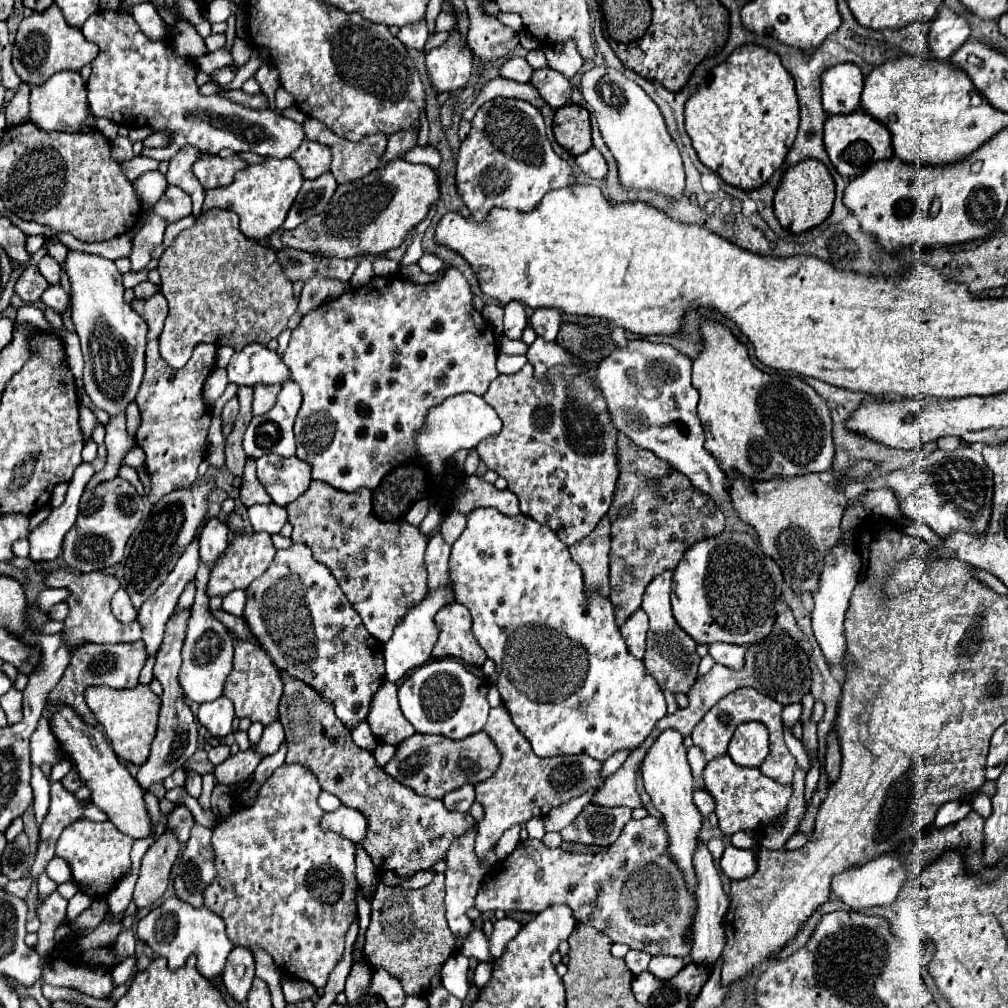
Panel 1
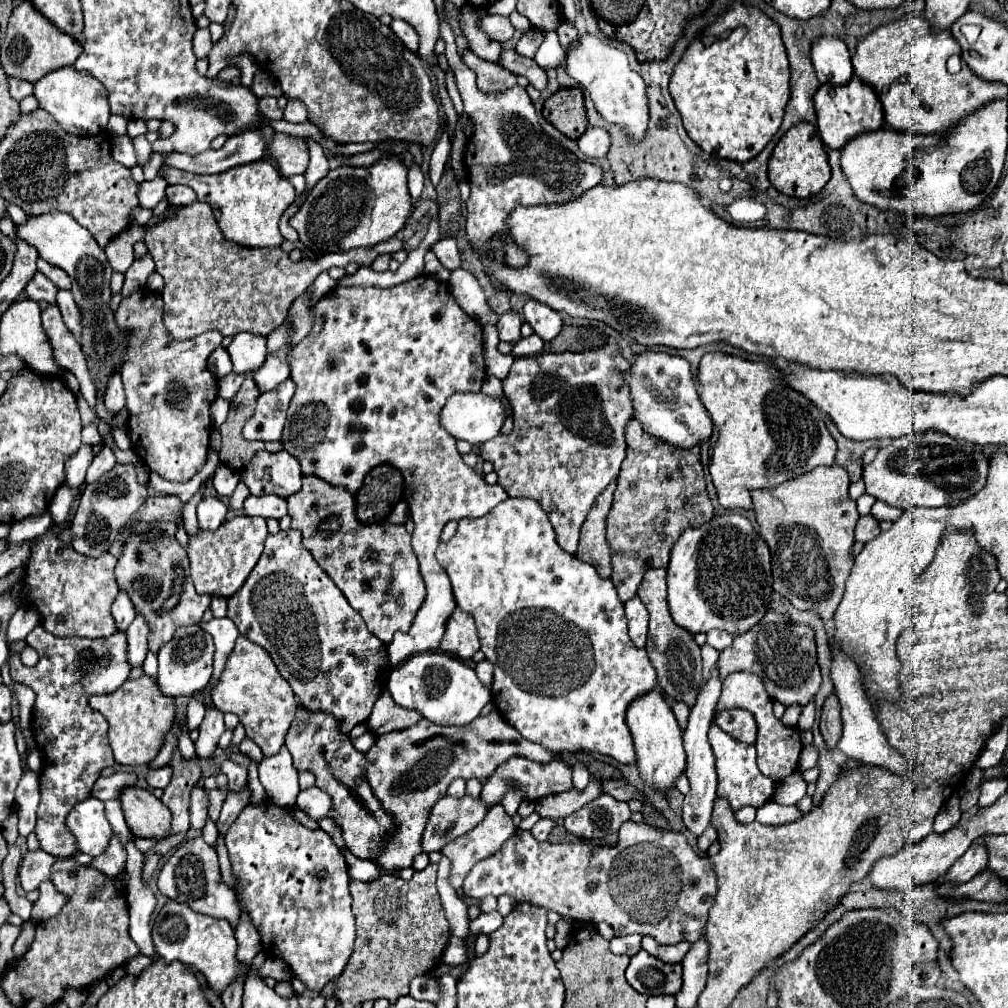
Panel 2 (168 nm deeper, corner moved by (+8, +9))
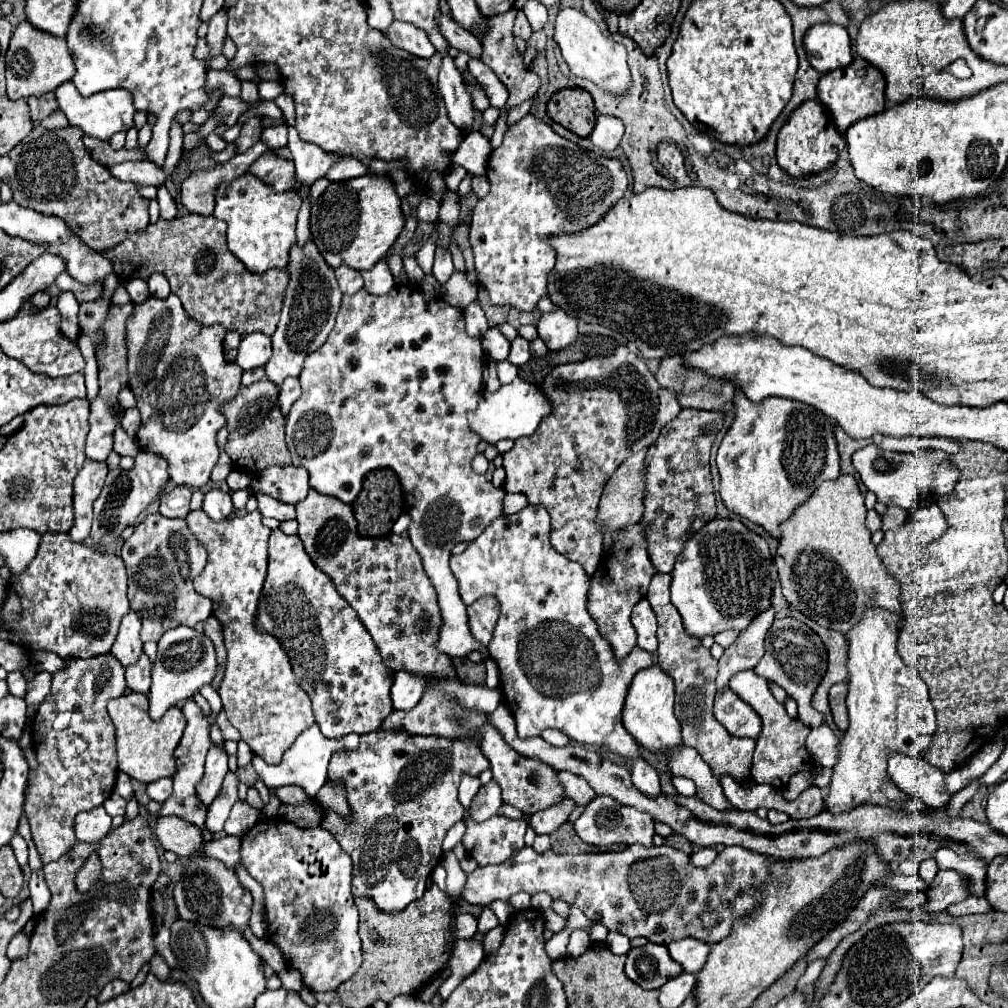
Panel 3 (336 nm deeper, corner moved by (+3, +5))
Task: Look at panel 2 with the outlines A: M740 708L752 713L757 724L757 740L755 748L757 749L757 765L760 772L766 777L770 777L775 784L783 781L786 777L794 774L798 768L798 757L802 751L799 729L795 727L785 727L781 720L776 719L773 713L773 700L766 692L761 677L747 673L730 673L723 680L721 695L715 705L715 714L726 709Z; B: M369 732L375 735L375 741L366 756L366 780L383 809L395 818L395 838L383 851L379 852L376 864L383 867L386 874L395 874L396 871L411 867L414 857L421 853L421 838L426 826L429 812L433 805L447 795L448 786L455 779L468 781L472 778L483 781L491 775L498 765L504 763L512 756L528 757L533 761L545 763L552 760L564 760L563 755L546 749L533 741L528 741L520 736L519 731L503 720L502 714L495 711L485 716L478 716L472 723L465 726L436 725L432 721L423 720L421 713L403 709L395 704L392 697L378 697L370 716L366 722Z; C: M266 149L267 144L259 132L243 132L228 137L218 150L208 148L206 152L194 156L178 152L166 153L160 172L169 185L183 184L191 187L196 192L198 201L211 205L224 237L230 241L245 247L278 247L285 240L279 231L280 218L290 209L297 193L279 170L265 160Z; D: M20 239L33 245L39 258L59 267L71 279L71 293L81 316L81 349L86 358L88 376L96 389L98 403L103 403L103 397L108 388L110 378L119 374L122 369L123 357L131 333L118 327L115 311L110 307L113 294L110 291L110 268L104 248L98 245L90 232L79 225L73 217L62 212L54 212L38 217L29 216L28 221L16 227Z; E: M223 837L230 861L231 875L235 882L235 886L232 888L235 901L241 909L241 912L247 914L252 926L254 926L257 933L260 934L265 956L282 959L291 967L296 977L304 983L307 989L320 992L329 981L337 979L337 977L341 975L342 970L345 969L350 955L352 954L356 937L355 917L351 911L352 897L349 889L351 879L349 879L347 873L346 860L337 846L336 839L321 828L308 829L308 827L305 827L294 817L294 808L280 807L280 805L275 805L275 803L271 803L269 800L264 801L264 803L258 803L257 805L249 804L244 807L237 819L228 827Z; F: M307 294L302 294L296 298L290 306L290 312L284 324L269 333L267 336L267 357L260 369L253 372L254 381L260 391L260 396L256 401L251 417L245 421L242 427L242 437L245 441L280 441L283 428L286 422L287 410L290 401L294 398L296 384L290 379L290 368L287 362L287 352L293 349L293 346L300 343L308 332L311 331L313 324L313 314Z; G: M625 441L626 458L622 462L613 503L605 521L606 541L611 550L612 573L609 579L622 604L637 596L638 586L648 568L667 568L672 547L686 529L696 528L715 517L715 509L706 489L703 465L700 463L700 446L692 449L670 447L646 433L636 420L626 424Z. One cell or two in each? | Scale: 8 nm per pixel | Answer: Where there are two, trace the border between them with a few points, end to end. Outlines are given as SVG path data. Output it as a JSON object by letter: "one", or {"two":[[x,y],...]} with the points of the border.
{"A":"one","B":{"two":[[422,720],[417,720],[400,730],[392,730],[375,736]]},"C":{"two":[[263,157],[252,162],[232,166],[215,174],[189,172],[167,164],[164,165]]},"D":"one","E":"one","F":{"two":[[289,378],[275,386],[261,394]]},"G":"one"}

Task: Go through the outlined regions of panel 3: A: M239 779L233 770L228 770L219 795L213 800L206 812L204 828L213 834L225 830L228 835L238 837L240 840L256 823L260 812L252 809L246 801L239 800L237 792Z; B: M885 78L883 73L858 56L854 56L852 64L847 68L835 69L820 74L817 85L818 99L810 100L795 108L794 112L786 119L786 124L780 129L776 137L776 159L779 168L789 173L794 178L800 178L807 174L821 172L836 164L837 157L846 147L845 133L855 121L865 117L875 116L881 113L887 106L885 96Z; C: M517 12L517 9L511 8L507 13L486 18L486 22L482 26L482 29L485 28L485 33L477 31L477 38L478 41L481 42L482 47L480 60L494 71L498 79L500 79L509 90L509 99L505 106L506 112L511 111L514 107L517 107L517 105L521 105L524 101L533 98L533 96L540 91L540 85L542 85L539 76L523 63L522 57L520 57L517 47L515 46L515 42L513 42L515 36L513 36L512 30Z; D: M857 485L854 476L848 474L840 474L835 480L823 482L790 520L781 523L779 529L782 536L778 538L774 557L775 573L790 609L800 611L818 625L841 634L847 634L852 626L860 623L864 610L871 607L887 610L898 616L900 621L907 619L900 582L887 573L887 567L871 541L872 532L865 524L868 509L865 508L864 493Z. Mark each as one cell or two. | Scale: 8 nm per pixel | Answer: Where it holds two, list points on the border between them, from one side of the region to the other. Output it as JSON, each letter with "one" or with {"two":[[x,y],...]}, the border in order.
{"A":{"two":[[238,799],[229,811],[223,825],[224,829]]},"B":{"two":[[818,97],[827,107],[835,129],[843,134]]},"C":"one","D":"one"}

